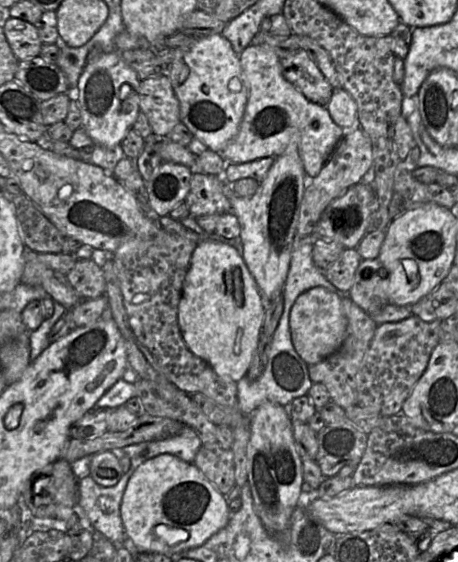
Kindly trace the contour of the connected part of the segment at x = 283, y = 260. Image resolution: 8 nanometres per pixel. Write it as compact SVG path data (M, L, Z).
M295 134L292 136L286 150L275 158L264 180L251 197L240 198L233 191L230 191L231 211L238 218L241 228L239 236L242 243L241 256L265 301L270 301L282 294L305 187L306 172L299 155L299 134Z

